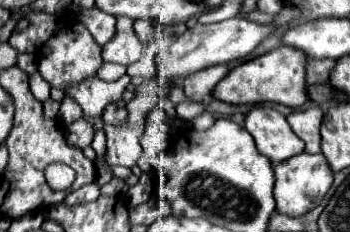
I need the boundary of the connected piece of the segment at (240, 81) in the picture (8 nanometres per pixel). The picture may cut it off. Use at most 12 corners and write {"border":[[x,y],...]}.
{"border":[[279,46],[235,66],[215,98],[301,108],[307,54]]}

